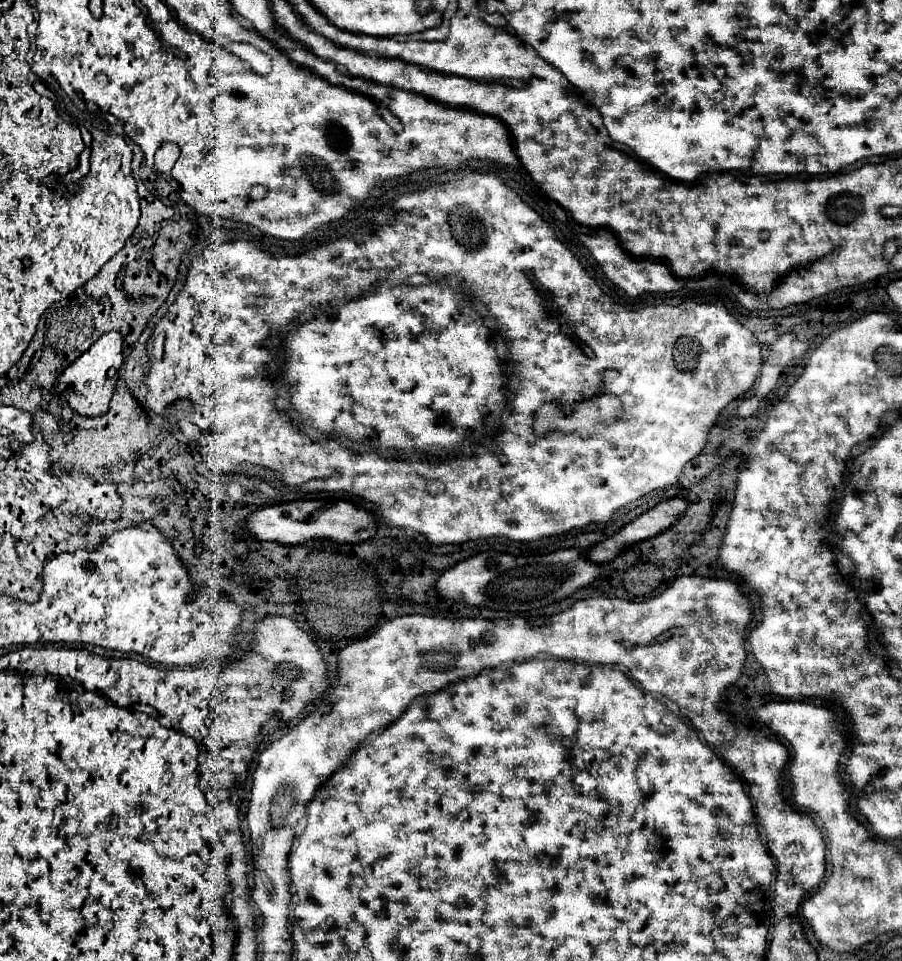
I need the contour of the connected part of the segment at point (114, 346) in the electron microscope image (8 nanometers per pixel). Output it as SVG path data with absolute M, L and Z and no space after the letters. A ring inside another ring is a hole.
M109 331L101 335L89 351L77 357L57 379L57 387L61 395L69 401L71 409L85 417L97 417L107 411L109 401L115 391L115 383L119 379L119 367L123 365L123 337L117 331Z

